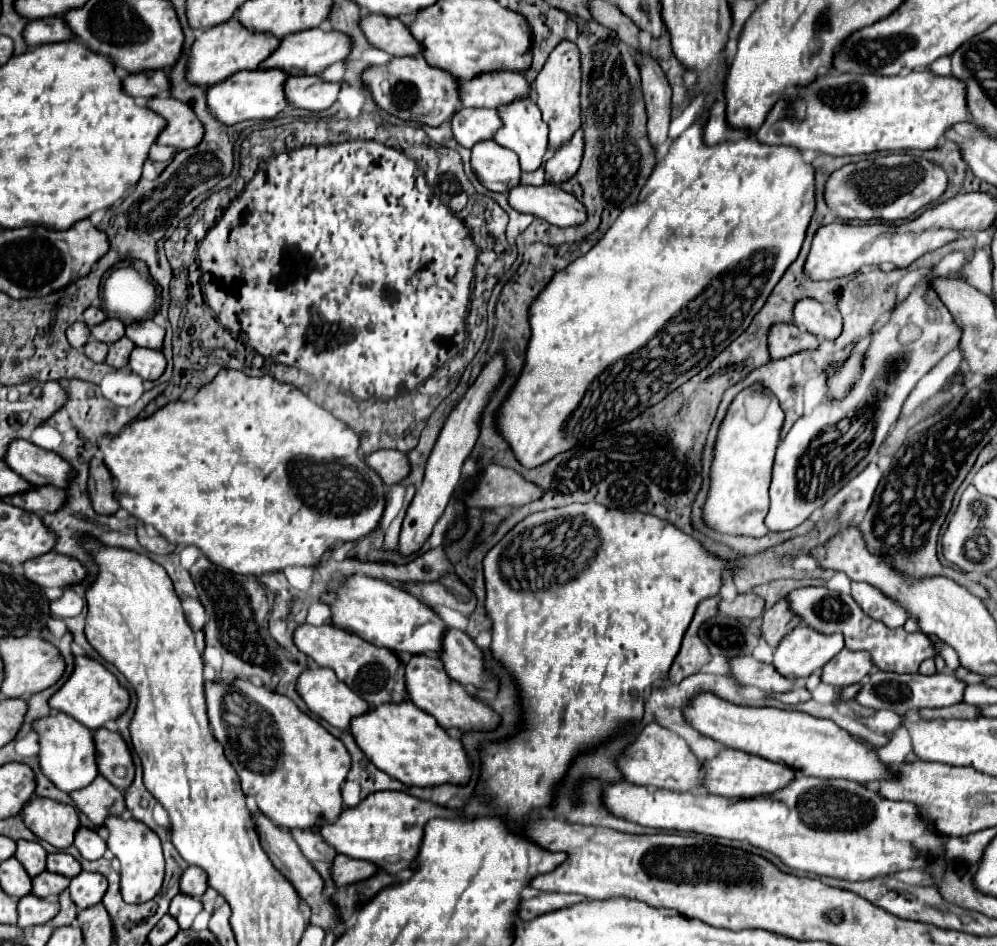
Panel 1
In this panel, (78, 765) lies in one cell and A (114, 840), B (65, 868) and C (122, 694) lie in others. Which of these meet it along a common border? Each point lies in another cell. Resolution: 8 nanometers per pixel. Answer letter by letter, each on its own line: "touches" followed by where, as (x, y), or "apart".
A: apart
B: apart
C: touches (75, 719)

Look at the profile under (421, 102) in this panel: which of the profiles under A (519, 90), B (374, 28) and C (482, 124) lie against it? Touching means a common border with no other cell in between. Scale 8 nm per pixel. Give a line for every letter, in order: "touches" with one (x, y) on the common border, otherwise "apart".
A: touches (460, 94)
B: touches (408, 56)
C: touches (455, 113)

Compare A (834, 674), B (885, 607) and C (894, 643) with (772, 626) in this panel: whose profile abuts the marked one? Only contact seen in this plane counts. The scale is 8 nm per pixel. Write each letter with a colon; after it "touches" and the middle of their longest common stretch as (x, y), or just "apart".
A: apart
B: apart
C: touches (793, 610)

